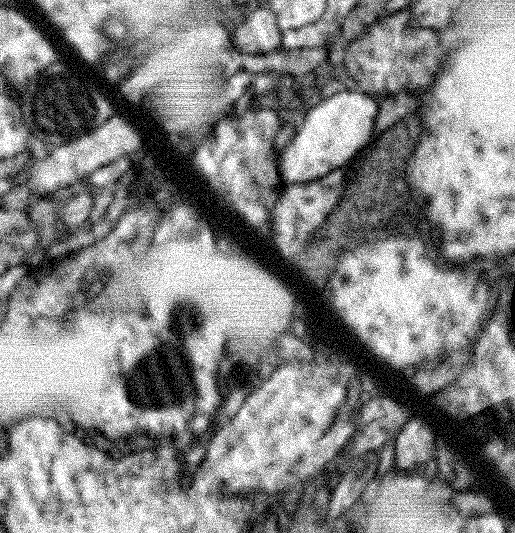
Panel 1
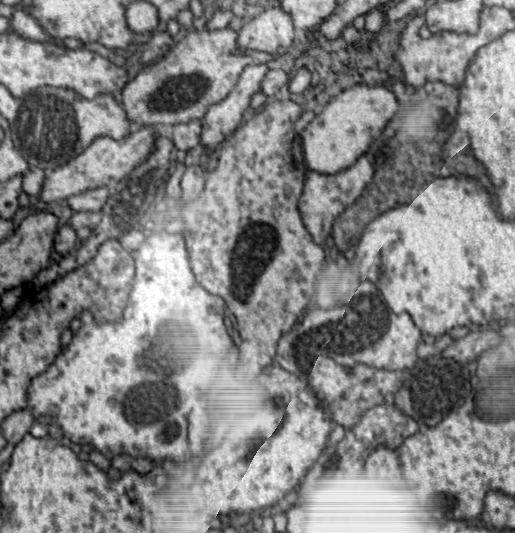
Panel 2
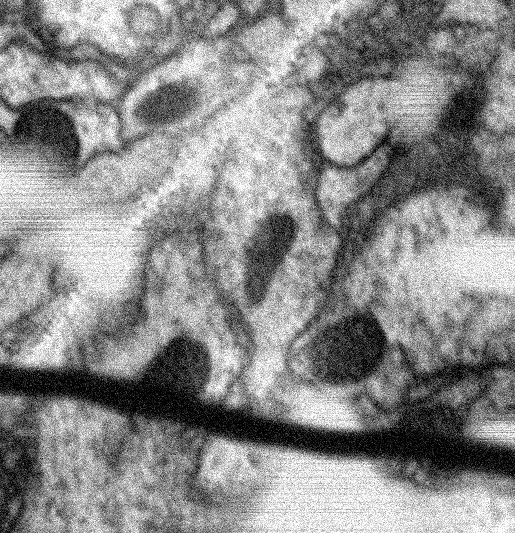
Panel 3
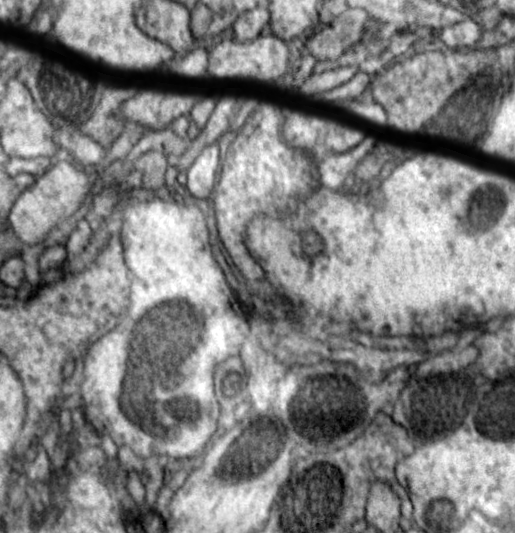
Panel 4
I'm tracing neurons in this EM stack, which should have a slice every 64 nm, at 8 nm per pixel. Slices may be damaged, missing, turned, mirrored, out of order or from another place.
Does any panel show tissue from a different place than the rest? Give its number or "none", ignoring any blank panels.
none

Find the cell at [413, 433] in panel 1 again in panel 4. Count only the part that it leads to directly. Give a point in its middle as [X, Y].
[384, 508]

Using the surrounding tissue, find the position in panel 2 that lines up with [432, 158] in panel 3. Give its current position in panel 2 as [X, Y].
[416, 167]

